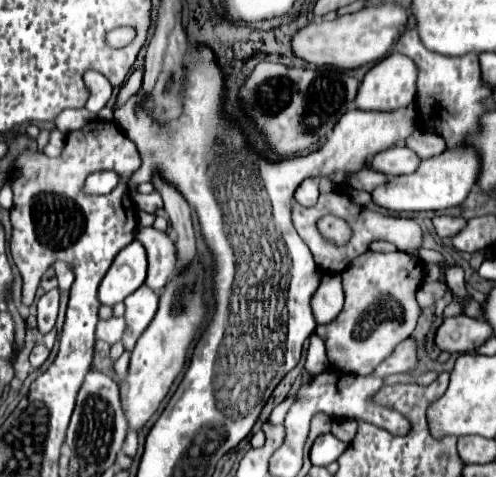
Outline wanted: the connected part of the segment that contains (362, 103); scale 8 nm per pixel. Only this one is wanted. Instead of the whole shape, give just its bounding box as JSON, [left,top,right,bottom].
[355,52,417,112]

